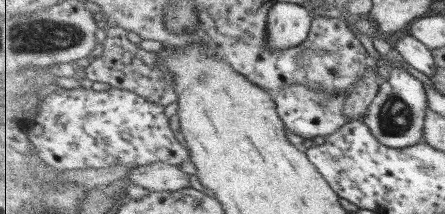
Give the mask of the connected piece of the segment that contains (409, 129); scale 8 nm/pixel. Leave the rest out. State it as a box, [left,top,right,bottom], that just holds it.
[362,66,428,149]

